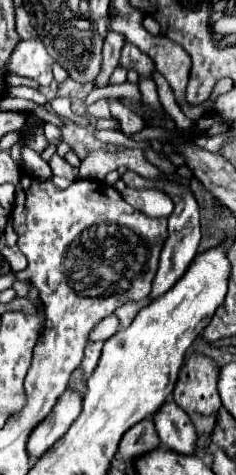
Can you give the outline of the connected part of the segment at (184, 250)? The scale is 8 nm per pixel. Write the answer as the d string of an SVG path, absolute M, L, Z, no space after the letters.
M126 171L122 173L122 181L132 187L132 189L162 189L170 195L170 199L174 201L174 213L170 215L168 219L168 239L164 243L164 249L162 249L162 255L160 255L160 265L158 265L158 271L156 271L156 279L152 281L152 291L150 291L150 299L156 299L160 295L164 295L168 289L172 289L172 285L186 273L186 269L190 267L190 263L194 261L196 257L196 251L198 251L198 243L200 243L200 211L198 211L198 203L192 195L192 191L188 187L182 187L182 185L176 185L172 181L162 181L162 179L144 179L140 175L136 175L134 171Z

